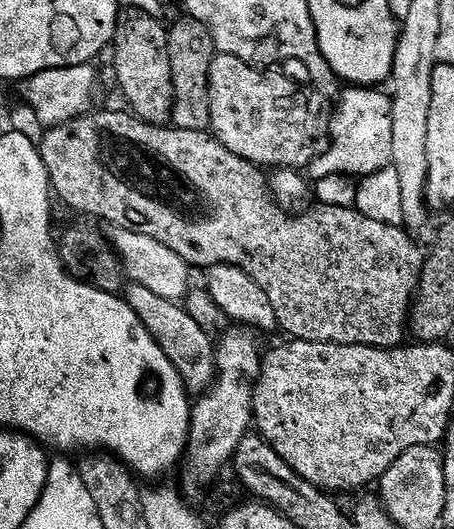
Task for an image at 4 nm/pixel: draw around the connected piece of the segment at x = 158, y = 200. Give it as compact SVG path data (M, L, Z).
M122 111L79 115L49 128L40 139L53 194L72 210L103 219L110 227L144 233L144 237L168 245L191 268L223 263L244 269L268 293L278 326L290 334L287 336L291 340L389 349L407 338L410 305L424 262L424 251L410 240L409 230L372 221L372 217L364 217L353 207L318 203L302 209L307 211L291 213L274 202L267 176L254 164L224 149L210 131L144 123Z

